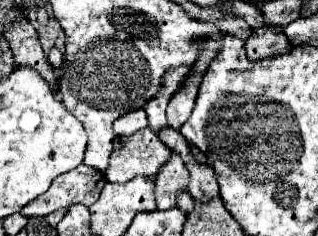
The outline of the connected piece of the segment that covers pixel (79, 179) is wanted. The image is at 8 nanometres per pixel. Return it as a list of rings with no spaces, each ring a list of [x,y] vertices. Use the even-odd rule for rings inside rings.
[[[80,164],[78,168],[54,178],[52,186],[40,198],[28,202],[28,206],[24,206],[20,214],[32,218],[46,216],[58,208],[68,208],[72,204],[92,206],[98,200],[104,182],[106,180],[100,170]]]

